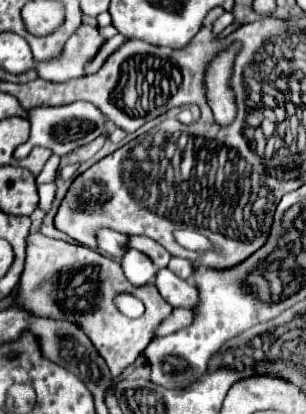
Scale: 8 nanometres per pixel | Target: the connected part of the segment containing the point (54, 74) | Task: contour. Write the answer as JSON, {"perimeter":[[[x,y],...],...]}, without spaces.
{"perimeter":[[[82,23],[76,33],[70,37],[70,41],[64,43],[62,55],[54,61],[46,59],[44,63],[34,63],[34,69],[38,71],[40,79],[48,79],[52,83],[62,83],[68,79],[84,77],[84,67],[94,59],[94,55],[100,51],[106,39],[100,35],[98,25]]]}

